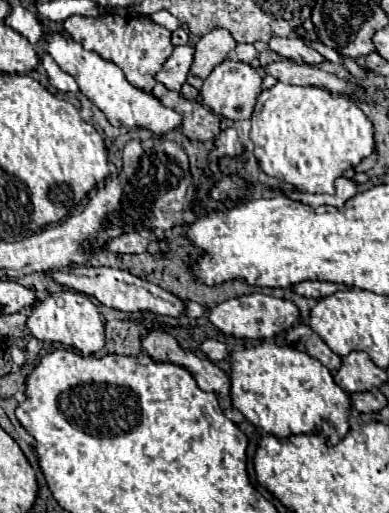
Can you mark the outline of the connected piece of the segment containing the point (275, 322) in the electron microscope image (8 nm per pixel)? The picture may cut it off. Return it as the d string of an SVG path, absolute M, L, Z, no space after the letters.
M252 293L252 295L242 295L242 297L228 299L228 301L220 303L220 305L216 305L210 311L206 311L202 305L198 305L194 301L186 301L186 305L184 305L184 315L186 317L202 317L204 313L210 317L210 321L222 333L234 335L234 337L244 337L244 339L260 339L260 341L272 339L278 333L290 329L300 317L300 311L292 301L276 299L272 295L262 295L262 293Z

